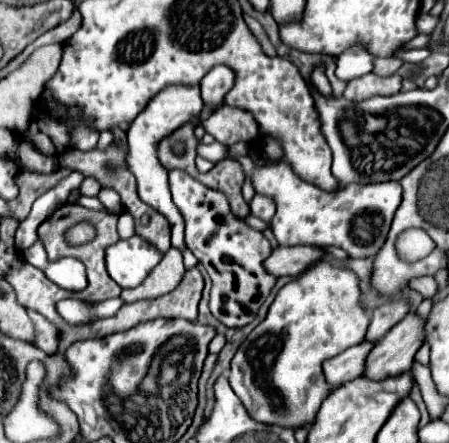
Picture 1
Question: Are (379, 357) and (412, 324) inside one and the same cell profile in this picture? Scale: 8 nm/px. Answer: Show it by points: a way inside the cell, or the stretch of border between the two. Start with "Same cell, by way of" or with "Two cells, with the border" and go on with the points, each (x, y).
Same cell, by way of (382, 359), (402, 344)

